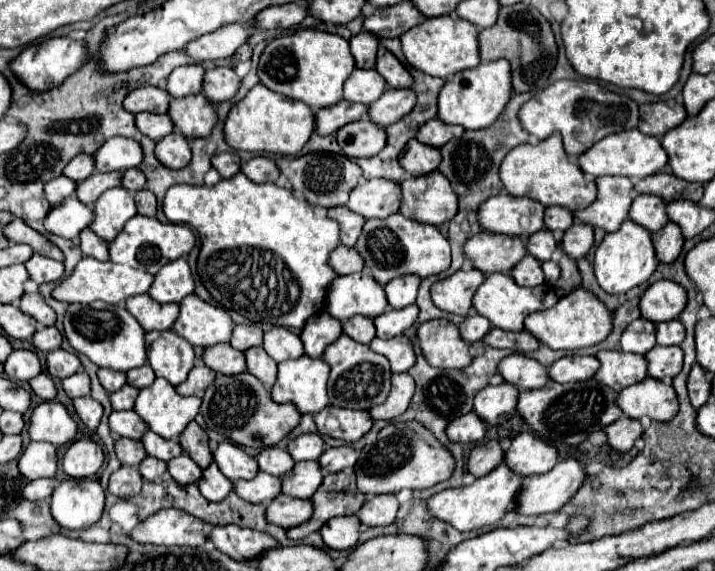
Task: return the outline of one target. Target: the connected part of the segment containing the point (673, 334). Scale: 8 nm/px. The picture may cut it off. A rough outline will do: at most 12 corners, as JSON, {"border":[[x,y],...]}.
{"border":[[684,323],[656,325],[658,345],[680,345],[686,337]]}

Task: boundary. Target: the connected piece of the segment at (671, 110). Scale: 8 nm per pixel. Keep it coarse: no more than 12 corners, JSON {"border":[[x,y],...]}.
{"border":[[674,99],[640,105],[638,129],[660,139],[686,117]]}

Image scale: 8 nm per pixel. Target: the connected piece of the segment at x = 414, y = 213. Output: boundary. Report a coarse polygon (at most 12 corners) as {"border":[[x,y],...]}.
{"border":[[440,171],[402,181],[400,213],[440,225],[458,211]]}

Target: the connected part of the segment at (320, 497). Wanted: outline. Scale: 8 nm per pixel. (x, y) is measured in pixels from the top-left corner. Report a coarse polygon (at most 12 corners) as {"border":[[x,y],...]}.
{"border":[[354,471],[326,473],[310,521],[288,529],[304,539],[332,517],[356,515],[366,495]]}

